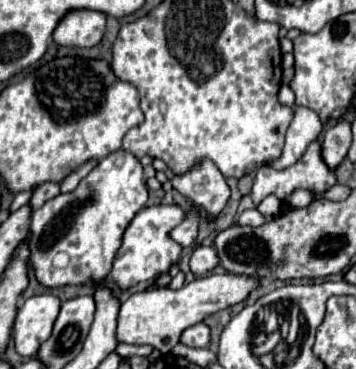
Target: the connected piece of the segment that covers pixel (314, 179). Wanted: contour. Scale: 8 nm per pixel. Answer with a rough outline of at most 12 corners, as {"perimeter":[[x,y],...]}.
{"perimeter":[[317,141],[295,165],[257,169],[253,203],[297,189],[325,193],[337,175]]}

